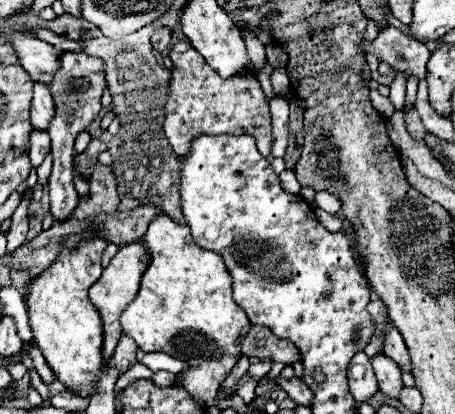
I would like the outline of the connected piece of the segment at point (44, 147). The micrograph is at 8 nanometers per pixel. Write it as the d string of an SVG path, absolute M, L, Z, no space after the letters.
M34 128L32 134L30 134L30 160L32 160L34 168L38 168L42 164L42 160L44 160L48 150L50 150L48 132Z

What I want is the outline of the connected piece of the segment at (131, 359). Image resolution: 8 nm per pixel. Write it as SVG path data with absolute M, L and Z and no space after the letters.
M122 334L120 342L118 342L116 350L114 350L114 356L110 358L110 364L116 364L116 368L120 372L126 372L126 368L130 368L130 366L134 366L138 362L136 360L136 352L138 352L136 342L130 336Z

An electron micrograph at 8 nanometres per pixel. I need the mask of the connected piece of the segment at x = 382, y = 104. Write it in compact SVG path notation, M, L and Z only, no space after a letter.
M370 92L370 98L372 98L372 106L374 106L384 118L390 118L390 116L396 112L394 104L390 102L390 98L384 98L384 96L380 96L378 92Z

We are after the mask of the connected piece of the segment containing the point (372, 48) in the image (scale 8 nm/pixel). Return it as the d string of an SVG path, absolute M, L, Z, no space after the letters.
M392 25L381 30L373 42L364 41L361 48L394 69L402 70L406 76L416 76L418 80L424 80L426 76L430 50L424 44L416 44L416 40L408 38Z

